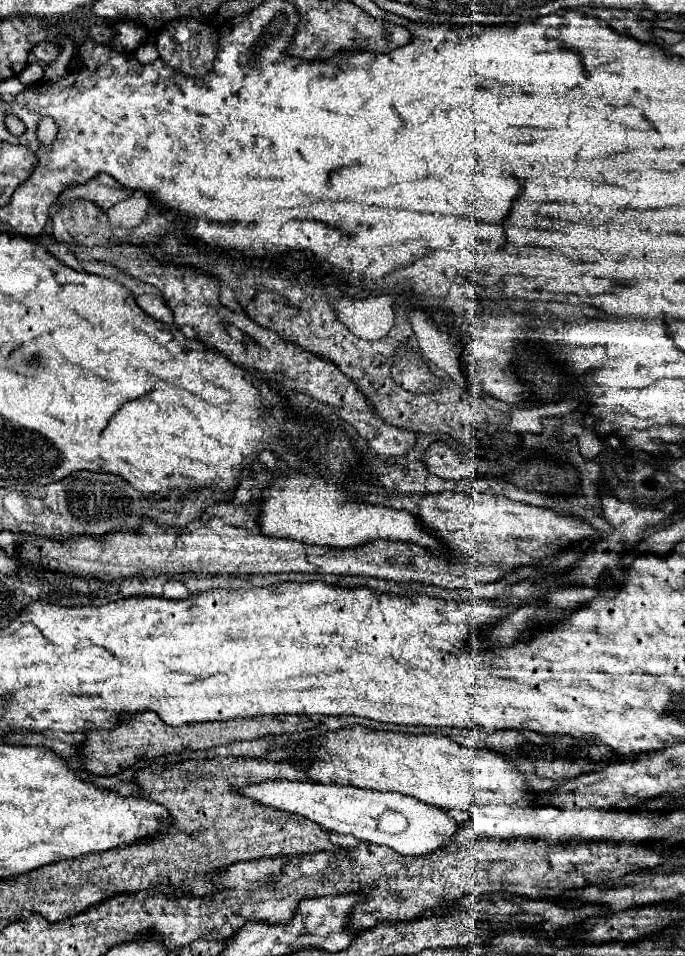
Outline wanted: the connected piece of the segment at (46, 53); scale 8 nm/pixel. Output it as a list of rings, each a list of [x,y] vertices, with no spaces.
[[[41,42],[41,44],[37,44],[37,48],[33,48],[33,54],[37,56],[37,60],[39,60],[41,64],[49,64],[51,60],[55,60],[55,58],[57,58],[59,48],[57,48],[57,44]]]

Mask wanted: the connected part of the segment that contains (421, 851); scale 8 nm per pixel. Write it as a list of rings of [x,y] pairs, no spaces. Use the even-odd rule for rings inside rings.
[[[265,780],[261,784],[239,786],[237,792],[265,806],[299,814],[315,824],[321,824],[329,832],[351,834],[361,842],[373,842],[393,848],[399,854],[425,856],[441,848],[457,830],[457,822],[447,816],[445,810],[419,802],[399,792],[379,792],[357,786],[319,784],[319,782],[289,782],[289,780]]]

